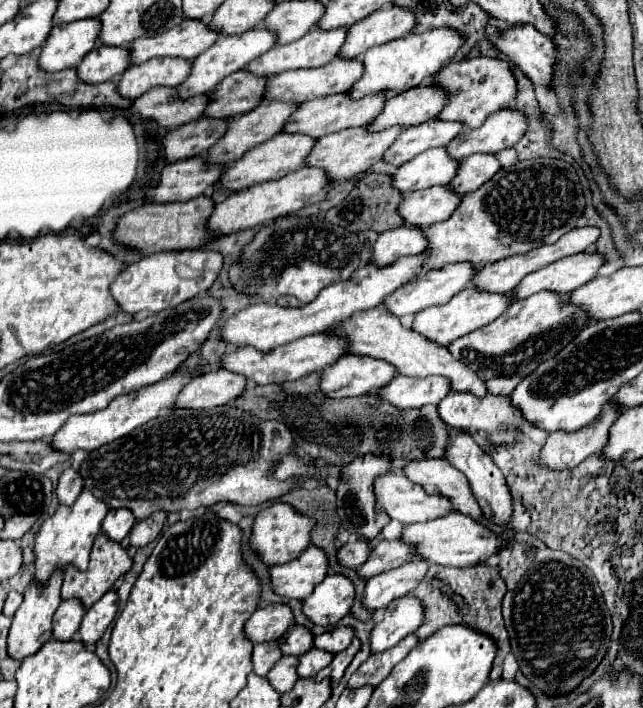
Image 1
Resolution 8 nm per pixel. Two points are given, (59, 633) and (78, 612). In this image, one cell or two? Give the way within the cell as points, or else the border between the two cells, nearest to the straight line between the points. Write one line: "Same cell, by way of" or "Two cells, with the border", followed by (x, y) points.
Same cell, by way of (71, 625)

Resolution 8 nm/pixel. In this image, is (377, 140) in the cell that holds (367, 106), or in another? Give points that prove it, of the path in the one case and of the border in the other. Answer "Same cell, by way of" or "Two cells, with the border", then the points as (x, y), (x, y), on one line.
Two cells, with the border (317, 140), (320, 137), (325, 137), (350, 127), (369, 124)

